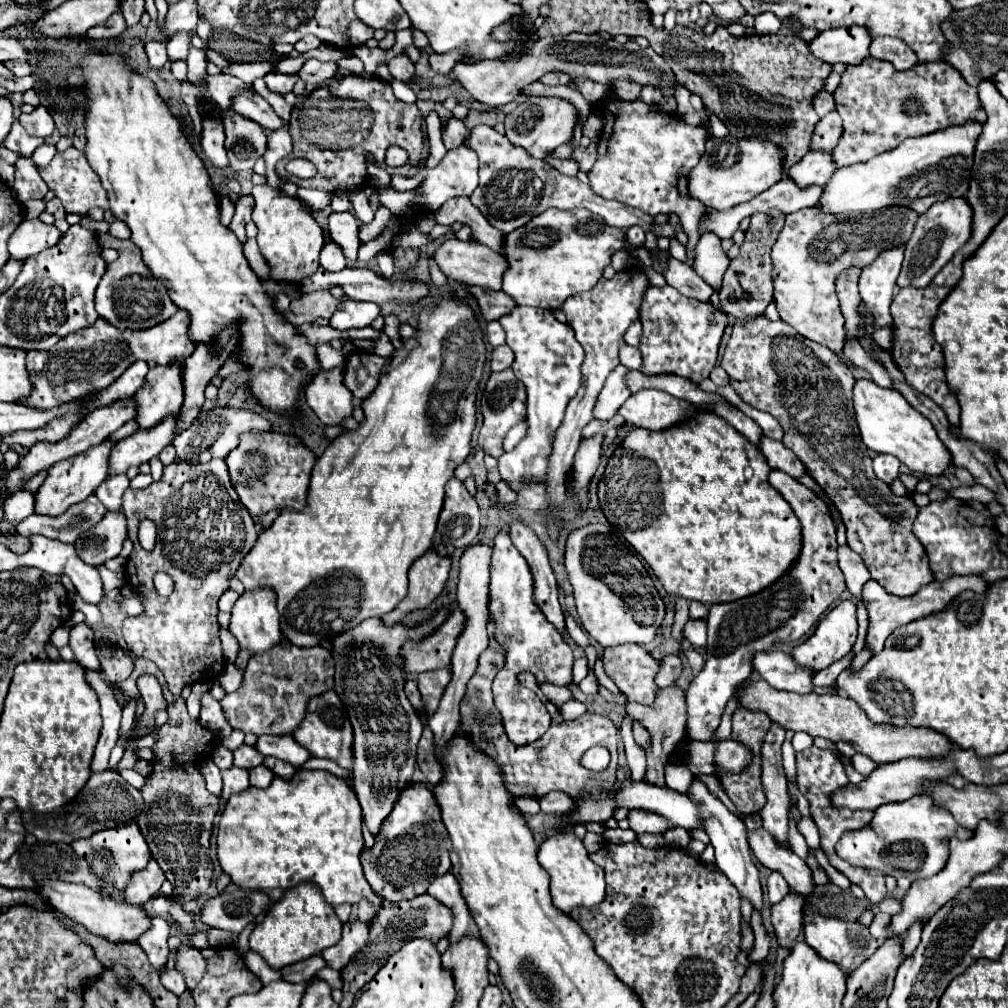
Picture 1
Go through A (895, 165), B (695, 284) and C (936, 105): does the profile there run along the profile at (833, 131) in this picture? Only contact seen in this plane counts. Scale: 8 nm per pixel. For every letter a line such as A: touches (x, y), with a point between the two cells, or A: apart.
A: apart
B: apart
C: touches (842, 129)

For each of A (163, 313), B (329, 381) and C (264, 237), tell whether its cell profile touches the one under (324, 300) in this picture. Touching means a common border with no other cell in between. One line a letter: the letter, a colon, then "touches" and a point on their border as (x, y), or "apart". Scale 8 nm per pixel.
A: apart
B: apart
C: touches (291, 295)

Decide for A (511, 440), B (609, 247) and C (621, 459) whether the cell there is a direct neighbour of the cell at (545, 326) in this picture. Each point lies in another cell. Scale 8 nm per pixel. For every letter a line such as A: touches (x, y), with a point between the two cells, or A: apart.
A: touches (520, 439)
B: touches (534, 306)
C: apart

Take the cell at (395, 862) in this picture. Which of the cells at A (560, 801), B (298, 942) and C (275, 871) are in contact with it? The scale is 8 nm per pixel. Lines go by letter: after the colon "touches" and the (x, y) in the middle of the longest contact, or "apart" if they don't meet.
A: apart
B: apart
C: touches (365, 876)

